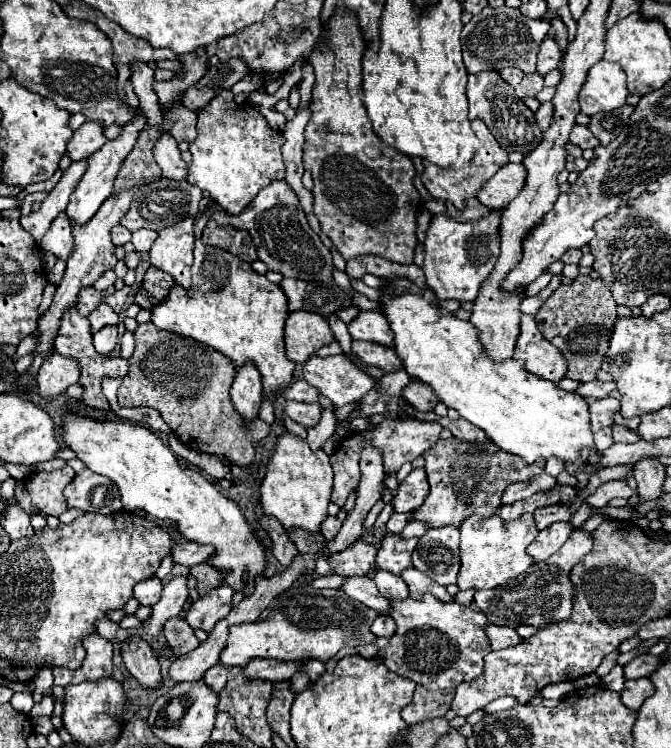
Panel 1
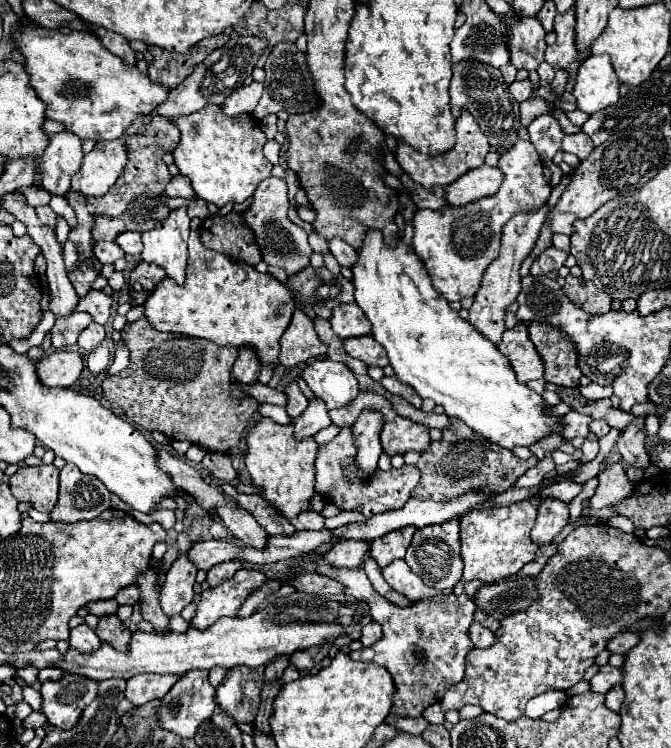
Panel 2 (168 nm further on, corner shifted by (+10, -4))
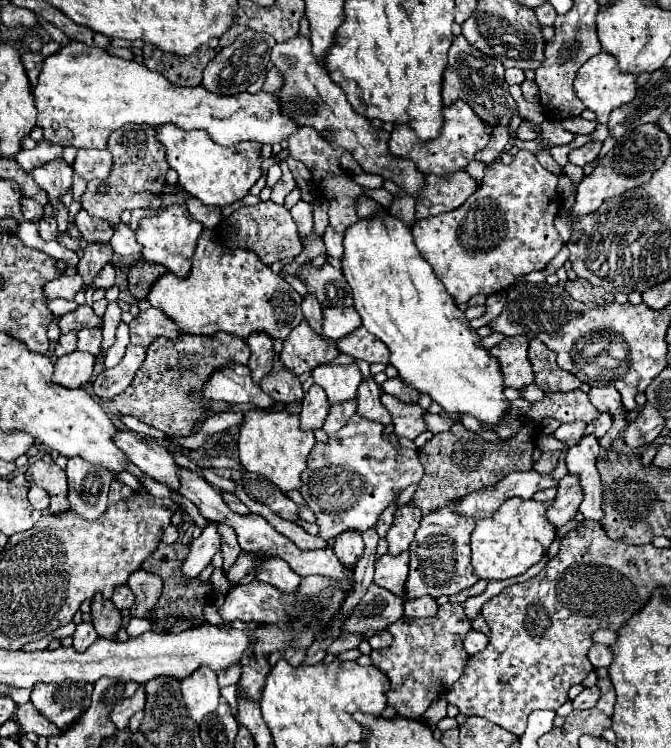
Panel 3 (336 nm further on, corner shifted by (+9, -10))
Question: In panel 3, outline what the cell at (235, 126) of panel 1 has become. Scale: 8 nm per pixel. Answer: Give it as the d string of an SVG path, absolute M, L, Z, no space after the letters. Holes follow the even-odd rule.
M172 123L160 125L158 141L166 147L170 167L180 175L180 185L204 205L228 207L250 193L250 187L262 177L262 147L258 141L242 141L230 147L222 147L210 139L202 129L184 131Z

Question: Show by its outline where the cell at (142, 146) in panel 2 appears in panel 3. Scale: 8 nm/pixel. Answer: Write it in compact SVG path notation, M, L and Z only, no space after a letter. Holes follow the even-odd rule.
M128 123L128 125L120 127L118 131L114 131L114 135L110 135L108 151L114 157L110 179L102 181L102 183L106 183L108 191L100 193L98 181L88 183L86 193L82 197L82 207L90 215L102 217L108 223L116 225L116 223L120 223L122 211L126 211L126 209L130 209L130 211L132 209L148 209L148 205L164 193L166 171L170 167L166 161L166 147L156 139L156 129L152 125Z

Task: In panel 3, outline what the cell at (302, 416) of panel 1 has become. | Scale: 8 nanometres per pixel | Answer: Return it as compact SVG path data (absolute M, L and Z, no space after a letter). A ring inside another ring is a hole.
M276 371L276 373L266 375L266 379L262 379L260 387L264 389L264 393L268 393L270 397L274 397L276 401L282 401L286 405L300 403L304 397L298 377L290 371Z

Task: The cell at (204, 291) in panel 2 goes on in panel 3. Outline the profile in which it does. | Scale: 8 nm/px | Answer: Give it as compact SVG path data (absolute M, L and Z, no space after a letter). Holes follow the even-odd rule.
M204 229L198 237L192 271L186 279L178 279L176 275L168 273L154 287L150 289L148 303L156 309L160 309L168 319L172 319L178 325L178 331L184 335L204 335L214 337L216 333L224 331L228 335L236 335L240 339L248 339L252 333L266 333L270 339L284 341L290 331L304 319L300 311L302 297L292 289L290 283L286 283L278 273L272 273L270 267L260 263L260 259L246 249L224 249L216 239L212 229Z

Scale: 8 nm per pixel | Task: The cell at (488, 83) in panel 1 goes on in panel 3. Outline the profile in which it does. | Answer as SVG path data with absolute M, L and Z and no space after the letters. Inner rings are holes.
M464 35L454 37L454 43L448 51L448 67L444 71L444 85L442 85L442 101L446 107L450 107L458 99L468 103L488 127L508 127L512 121L512 113L518 109L516 101L508 93L502 63L490 59L488 55L482 55L482 51L474 49L464 39Z

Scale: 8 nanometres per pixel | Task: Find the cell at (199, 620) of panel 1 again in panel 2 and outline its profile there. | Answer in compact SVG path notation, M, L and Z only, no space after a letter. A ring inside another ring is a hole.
M239 569L233 579L225 581L219 587L205 589L197 607L197 615L191 625L197 629L207 629L221 617L237 617L243 601L261 585L265 585L267 575L255 569Z

